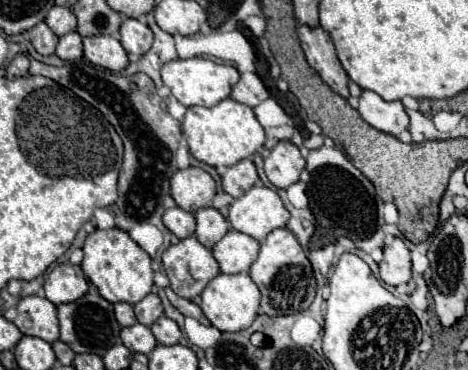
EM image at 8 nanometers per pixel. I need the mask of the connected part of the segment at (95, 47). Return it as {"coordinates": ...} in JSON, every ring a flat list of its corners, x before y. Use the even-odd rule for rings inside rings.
{"coordinates":[[91,36,83,38,83,56,107,70,121,72,127,68,127,52,121,46,121,42,113,36]]}

